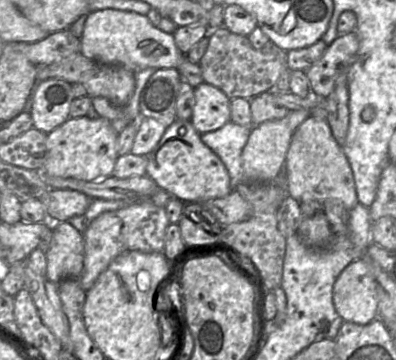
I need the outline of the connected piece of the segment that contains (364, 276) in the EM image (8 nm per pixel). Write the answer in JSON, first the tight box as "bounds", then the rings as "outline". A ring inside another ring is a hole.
{"bounds":[333,260,378,325],"outline":[[[355,260],[341,272],[333,286],[333,304],[345,322],[366,325],[378,317],[376,282],[366,260]]]}

